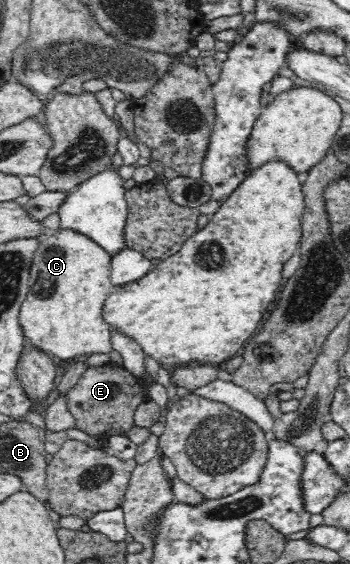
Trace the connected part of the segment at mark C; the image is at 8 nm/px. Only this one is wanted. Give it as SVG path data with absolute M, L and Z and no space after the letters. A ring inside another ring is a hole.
M60 228L39 240L30 268L30 291L19 314L29 345L68 362L114 351L112 331L102 315L113 288L110 259L108 251L73 229Z

